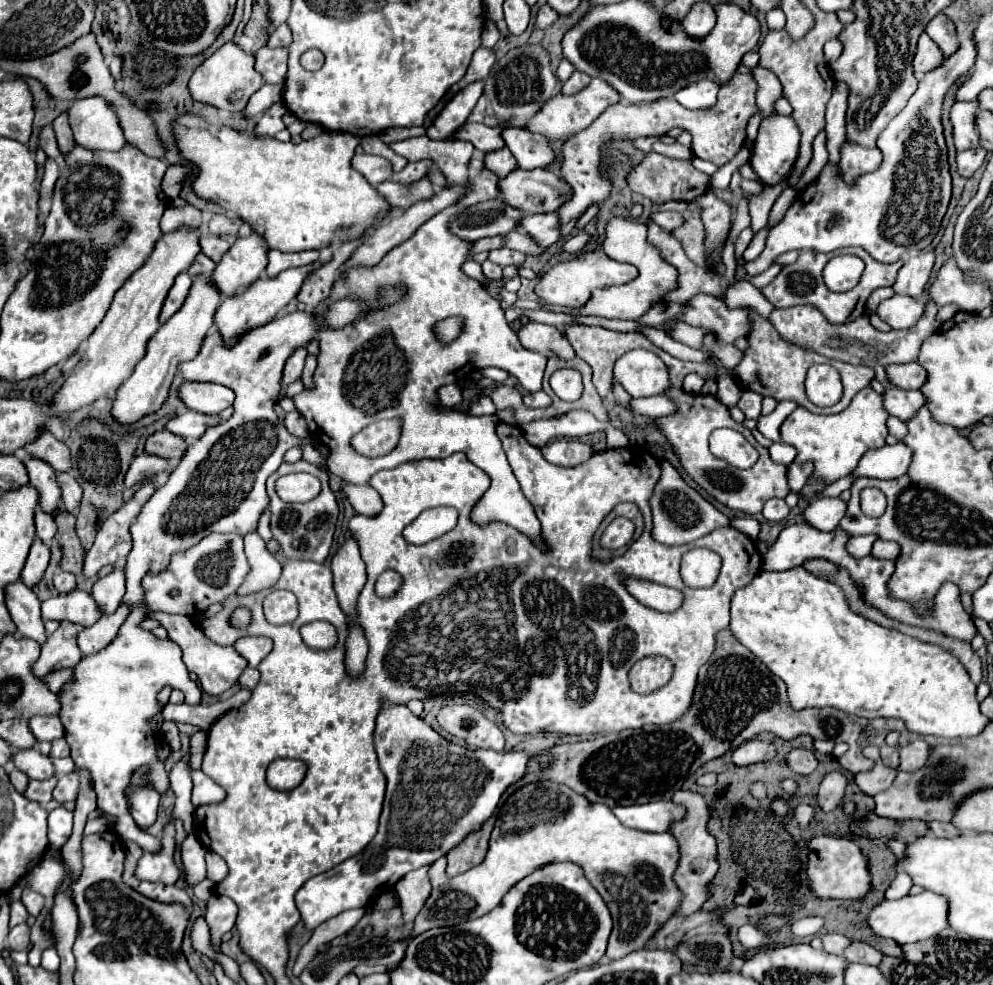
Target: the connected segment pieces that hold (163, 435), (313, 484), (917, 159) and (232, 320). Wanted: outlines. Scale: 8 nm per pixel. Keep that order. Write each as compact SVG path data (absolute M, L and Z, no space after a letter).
M160 431L160 433L154 433L146 439L144 451L164 457L164 459L180 459L186 451L186 445L182 443L182 439L178 435L172 435L168 431Z
M308 473L284 475L276 481L276 491L279 497L287 503L302 503L320 493L321 483Z
M968 29L960 47L920 79L908 105L880 133L878 149L884 155L882 167L860 177L856 185L846 185L840 173L826 165L820 177L800 191L798 201L790 207L786 217L768 231L766 249L760 257L744 265L748 277L764 273L782 253L792 249L830 253L834 249L858 245L880 263L894 263L908 251L926 249L940 229L952 191L948 151L940 125L942 99L950 85L974 65L974 57L976 43L972 29Z
M316 261L316 263L304 265L304 267L286 269L286 271L278 273L276 277L260 277L258 281L240 289L236 295L224 297L214 315L222 337L226 337L226 341L234 341L234 337L238 337L238 333L244 333L246 329L254 329L254 325L264 325L266 321L272 321L280 309L284 309L290 301L296 299L304 281L308 279L308 275L314 273L322 265L324 265L324 261Z

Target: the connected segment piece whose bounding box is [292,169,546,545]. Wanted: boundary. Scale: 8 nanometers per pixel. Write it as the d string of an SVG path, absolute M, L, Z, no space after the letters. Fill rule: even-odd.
M486 169L470 181L470 193L466 193L466 197L458 205L444 209L436 217L428 219L408 241L390 249L378 265L342 269L336 283L332 285L330 297L326 301L322 301L320 309L317 310L319 319L322 319L327 307L340 301L340 299L346 299L346 297L354 297L354 299L366 301L366 303L374 301L378 297L382 283L402 283L406 293L402 293L402 299L398 299L392 305L384 305L382 309L366 311L362 317L358 317L354 323L348 323L342 329L322 329L319 332L320 351L314 373L314 385L310 389L304 389L302 393L294 395L292 399L294 399L296 409L310 423L310 433L312 433L310 437L316 439L318 443L324 443L330 447L328 471L332 471L334 475L338 475L346 483L366 485L368 479L382 469L392 469L392 467L398 467L400 463L414 461L414 459L426 459L426 457L442 459L442 457L448 457L452 453L462 451L468 455L468 459L476 467L480 467L492 479L492 485L486 491L484 499L474 507L474 513L472 513L474 521L476 523L502 521L506 525L516 527L520 533L528 535L538 545L542 545L540 543L540 521L534 513L532 503L524 497L524 493L522 493L522 489L520 489L520 485L518 485L518 481L516 481L516 477L514 477L514 473L506 461L504 449L502 449L500 439L496 435L496 425L498 425L496 417L494 415L492 417L466 417L462 413L440 413L440 403L436 397L436 389L440 385L462 381L472 371L478 371L484 367L506 369L510 375L514 375L520 381L520 385L526 391L540 391L542 389L542 375L544 375L546 359L540 353L528 351L520 345L516 333L510 329L510 325L504 317L504 311L502 311L498 299L488 295L484 285L466 277L460 271L462 263L468 259L468 249L472 243L466 243L466 241L448 233L448 221L460 207L470 207L478 201L496 199L496 197L498 197L498 177ZM450 315L458 315L464 319L464 333L460 335L460 339L456 339L454 343L444 347L438 343L432 329L440 319L446 319ZM380 419L400 419L402 421L400 441L398 441L396 449L392 449L388 455L382 455L376 459L364 457L352 447L350 441L366 425L370 425L372 421L380 421Z

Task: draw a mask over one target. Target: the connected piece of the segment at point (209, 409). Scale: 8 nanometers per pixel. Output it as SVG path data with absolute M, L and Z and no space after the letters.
M184 381L178 387L178 397L188 409L204 415L218 415L234 403L234 391L216 383Z

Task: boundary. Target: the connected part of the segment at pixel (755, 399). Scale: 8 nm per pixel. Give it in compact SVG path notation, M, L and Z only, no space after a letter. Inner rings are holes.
M744 391L742 399L738 401L738 407L746 415L746 419L758 419L760 417L760 405L762 405L762 395L758 395L754 391Z

